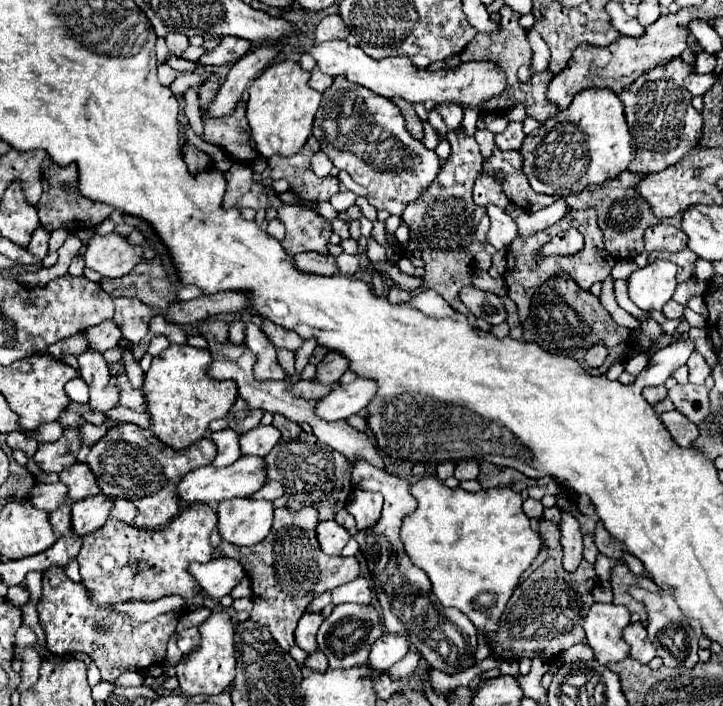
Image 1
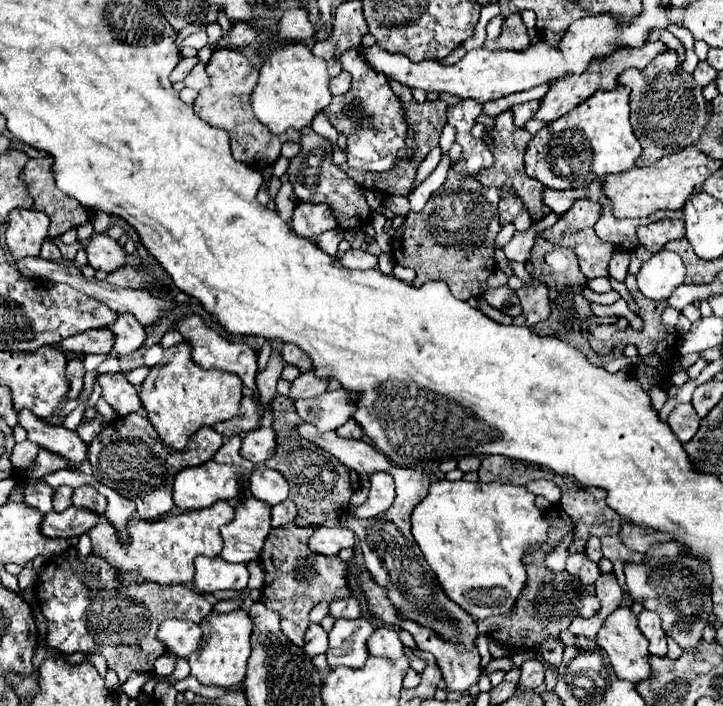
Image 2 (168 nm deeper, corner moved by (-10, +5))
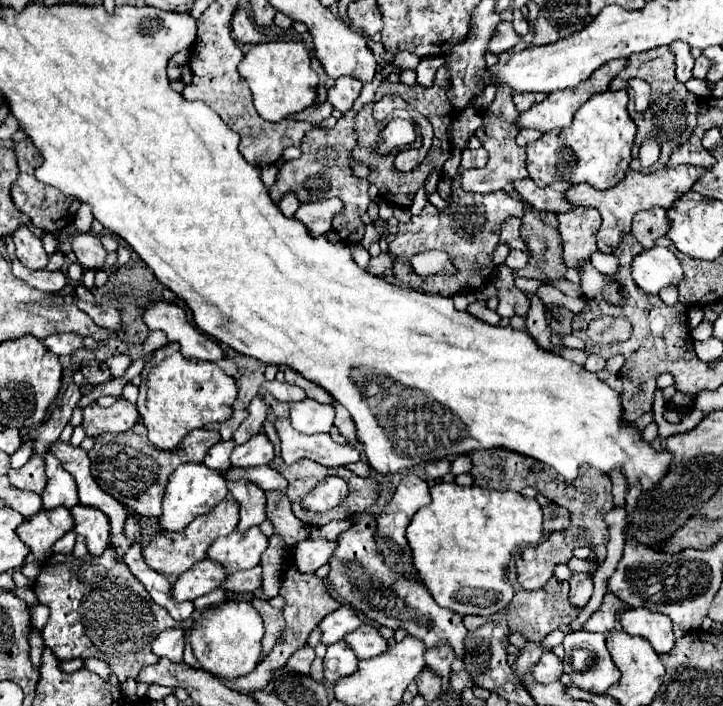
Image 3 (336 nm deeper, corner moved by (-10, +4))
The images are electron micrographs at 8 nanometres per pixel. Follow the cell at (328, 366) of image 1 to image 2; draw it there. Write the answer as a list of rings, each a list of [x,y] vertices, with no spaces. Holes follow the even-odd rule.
[[[312,371],[296,377],[292,381],[292,387],[290,387],[290,399],[292,401],[298,401],[298,399],[310,399],[310,397],[318,397],[326,391],[326,385],[328,381],[320,381]]]

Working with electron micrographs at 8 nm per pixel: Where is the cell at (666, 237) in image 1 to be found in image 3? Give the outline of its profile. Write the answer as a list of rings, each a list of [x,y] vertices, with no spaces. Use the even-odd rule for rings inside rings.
[[[650,208],[632,220],[632,236],[642,244],[642,248],[652,248],[656,238],[666,236],[668,232],[668,216],[664,208]]]

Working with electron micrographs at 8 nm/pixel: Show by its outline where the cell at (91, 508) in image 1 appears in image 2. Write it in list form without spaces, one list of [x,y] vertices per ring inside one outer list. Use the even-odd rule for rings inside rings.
[[[70,507],[62,513],[56,513],[56,511],[46,513],[40,523],[40,533],[48,539],[54,539],[54,537],[70,539],[70,537],[80,537],[82,533],[92,529],[92,525],[96,523],[98,523],[96,513]]]

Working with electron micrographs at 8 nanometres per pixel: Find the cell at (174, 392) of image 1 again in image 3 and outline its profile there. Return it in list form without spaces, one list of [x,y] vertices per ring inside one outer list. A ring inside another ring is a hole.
[[[166,344],[154,352],[142,376],[142,392],[136,406],[148,428],[150,442],[160,450],[174,450],[190,430],[204,428],[210,422],[224,422],[232,416],[232,404],[238,392],[236,380],[224,374],[216,362],[186,360],[174,344]]]

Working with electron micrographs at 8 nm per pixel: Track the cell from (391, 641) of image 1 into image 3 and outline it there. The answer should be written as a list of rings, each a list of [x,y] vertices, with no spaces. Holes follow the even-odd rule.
[[[362,624],[358,630],[350,632],[344,640],[350,644],[350,648],[356,652],[358,658],[380,656],[384,654],[384,650],[388,650],[386,638],[378,632],[376,626],[370,624]]]

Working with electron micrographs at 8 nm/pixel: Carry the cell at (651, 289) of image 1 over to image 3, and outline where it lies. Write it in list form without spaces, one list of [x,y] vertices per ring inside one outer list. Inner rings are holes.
[[[654,246],[634,260],[632,278],[646,294],[660,294],[668,286],[678,286],[684,280],[684,272],[680,260],[668,248]]]

